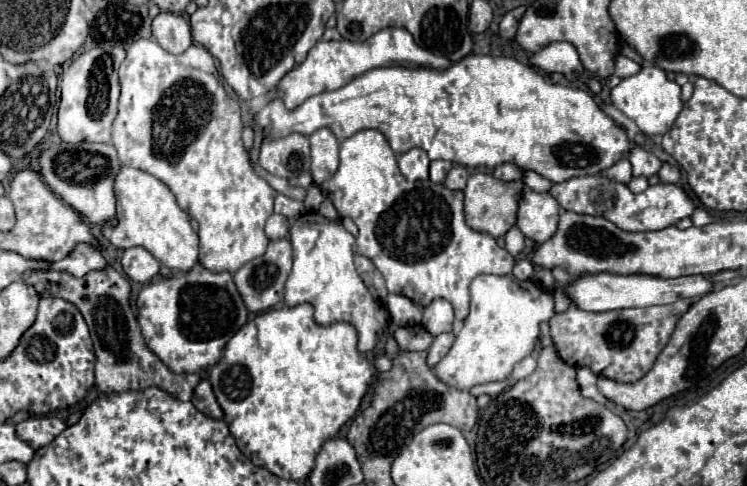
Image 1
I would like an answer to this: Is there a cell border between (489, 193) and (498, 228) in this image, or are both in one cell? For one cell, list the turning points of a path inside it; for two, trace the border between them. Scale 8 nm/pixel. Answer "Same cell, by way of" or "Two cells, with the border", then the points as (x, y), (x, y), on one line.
Same cell, by way of (496, 211)

